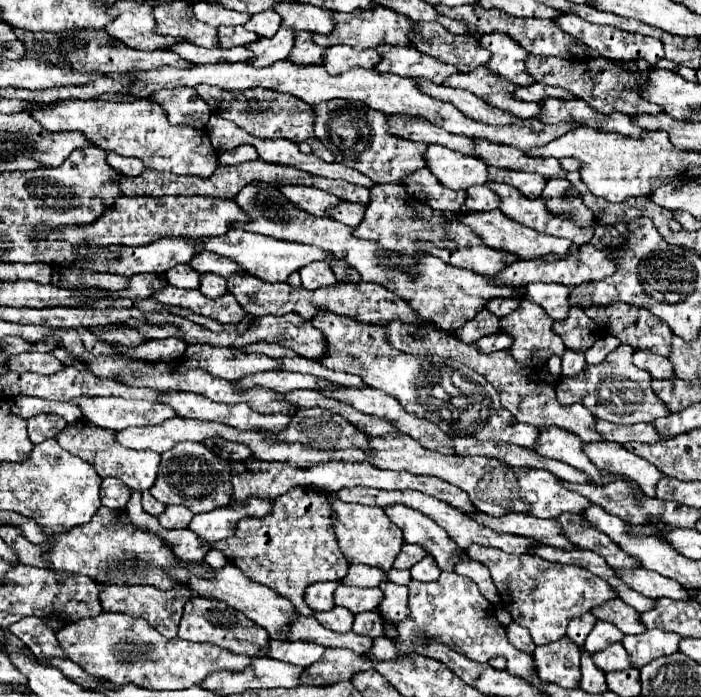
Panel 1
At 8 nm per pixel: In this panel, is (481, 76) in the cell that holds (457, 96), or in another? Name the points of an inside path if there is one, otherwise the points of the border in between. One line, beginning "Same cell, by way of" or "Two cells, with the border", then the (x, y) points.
Two cells, with the border (444, 84), (469, 90), (489, 105), (504, 110), (505, 113), (512, 114), (513, 117), (527, 120)

